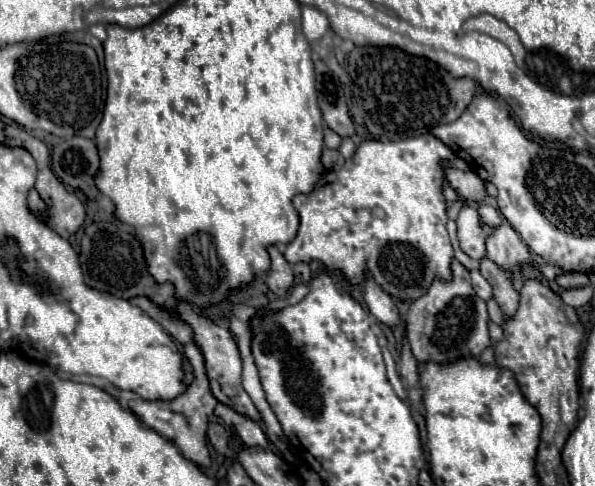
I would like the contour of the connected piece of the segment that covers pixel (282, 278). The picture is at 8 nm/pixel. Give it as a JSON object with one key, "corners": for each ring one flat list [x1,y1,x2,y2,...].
{"corners":[[268,247,268,251,272,257,272,269,270,269,268,277,264,277,264,281,278,297,286,297,290,287,294,285,294,271,288,265,288,261,282,257,278,247]]}

